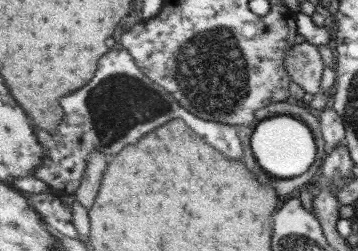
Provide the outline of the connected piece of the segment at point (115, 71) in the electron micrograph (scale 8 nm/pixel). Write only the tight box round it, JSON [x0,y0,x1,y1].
[36,48,245,197]

